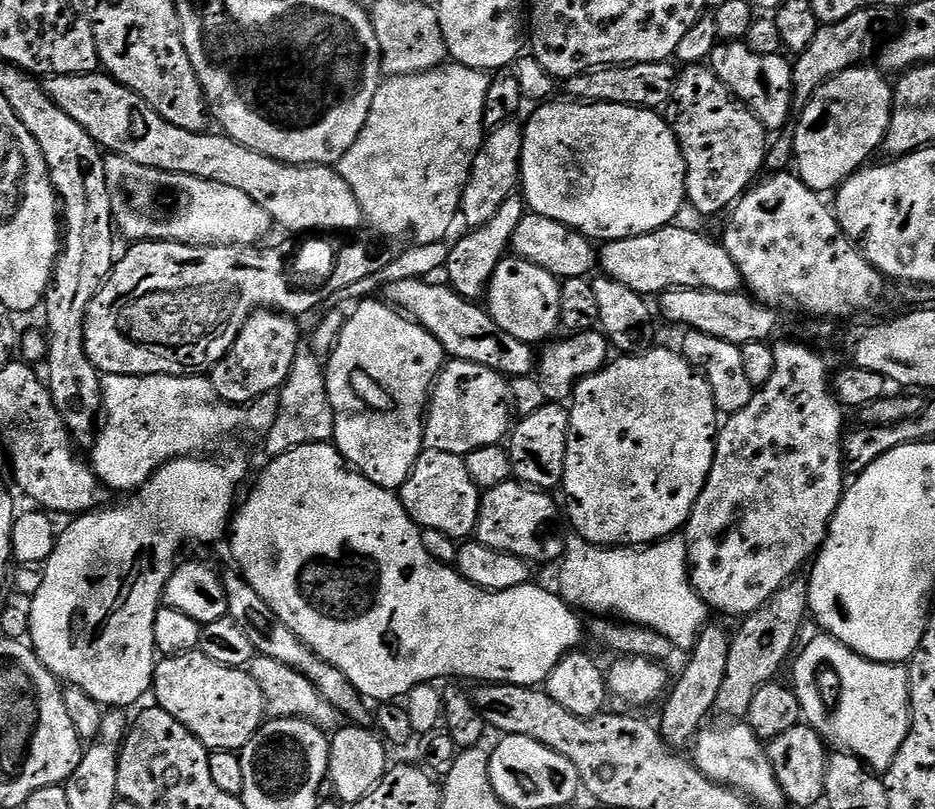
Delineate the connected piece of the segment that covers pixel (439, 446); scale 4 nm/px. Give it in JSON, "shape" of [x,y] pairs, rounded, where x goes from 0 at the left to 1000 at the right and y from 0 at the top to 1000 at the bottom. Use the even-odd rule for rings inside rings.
{"shape":[[[480,444],[471,456],[458,492],[453,517],[453,553],[460,559],[497,564],[516,551],[528,551],[544,538],[550,524],[544,466],[507,447]]]}

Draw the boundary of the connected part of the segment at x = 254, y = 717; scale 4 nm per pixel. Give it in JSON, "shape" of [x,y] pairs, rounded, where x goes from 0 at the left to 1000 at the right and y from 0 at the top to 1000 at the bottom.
{"shape":[[[212,803],[174,812],[163,834],[161,859],[182,888],[190,888],[207,912],[229,930],[256,931],[284,889],[280,853],[276,853],[268,829],[237,823]]]}

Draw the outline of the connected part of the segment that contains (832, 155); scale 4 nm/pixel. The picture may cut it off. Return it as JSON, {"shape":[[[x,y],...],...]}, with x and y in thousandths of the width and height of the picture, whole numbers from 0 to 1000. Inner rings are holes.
{"shape":[[[917,82],[897,89],[868,117],[867,126],[855,140],[856,150],[849,162],[849,213],[870,237],[884,240],[897,232],[908,218],[925,206],[934,197],[932,193],[936,190],[937,183],[939,188],[944,179],[945,167],[952,156],[955,105],[940,83],[928,83]]]}

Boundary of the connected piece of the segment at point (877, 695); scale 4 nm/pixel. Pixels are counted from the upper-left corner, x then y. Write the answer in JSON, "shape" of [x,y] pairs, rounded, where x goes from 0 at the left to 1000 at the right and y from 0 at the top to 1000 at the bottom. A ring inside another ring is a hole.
{"shape":[[[877,784],[871,789],[866,799],[855,802],[850,816],[846,822],[846,826],[848,824],[846,844],[849,847],[849,854],[856,869],[857,881],[866,891],[867,899],[881,902],[886,895],[891,912],[899,915],[904,920],[899,921],[910,933],[919,934],[925,946],[938,957],[949,954],[971,906],[973,881],[970,829],[961,821],[940,821],[934,816],[927,816],[925,811],[911,806],[901,794],[896,794],[891,786],[884,784]],[[890,859],[894,859],[894,876],[886,890],[886,860]]]}

